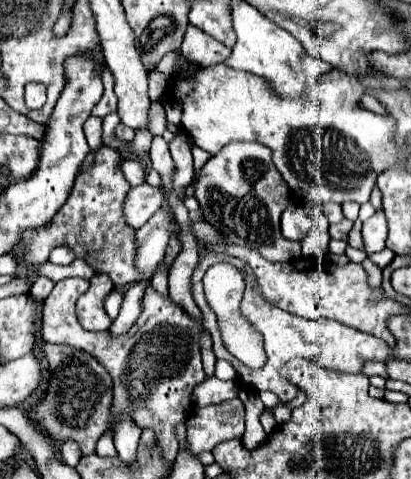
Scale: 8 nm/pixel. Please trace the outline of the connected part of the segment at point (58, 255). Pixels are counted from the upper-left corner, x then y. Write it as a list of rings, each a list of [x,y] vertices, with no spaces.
[[[59,245],[59,249],[53,249],[51,257],[49,257],[49,261],[55,265],[69,265],[73,259],[75,259],[75,253],[71,253],[71,249],[67,249],[67,245],[63,245],[63,247]]]

